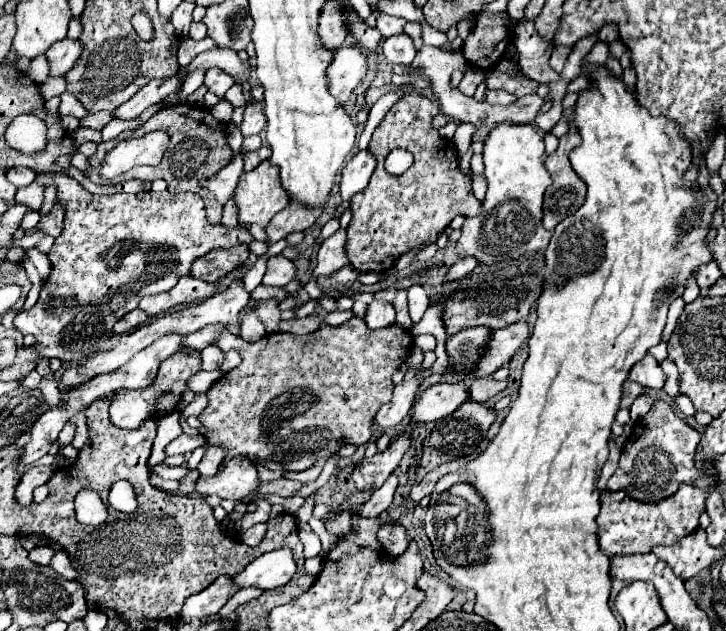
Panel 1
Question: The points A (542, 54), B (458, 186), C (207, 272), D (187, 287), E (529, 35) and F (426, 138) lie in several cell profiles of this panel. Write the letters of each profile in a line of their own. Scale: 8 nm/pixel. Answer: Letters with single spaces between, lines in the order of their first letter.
A E
B F
C
D

